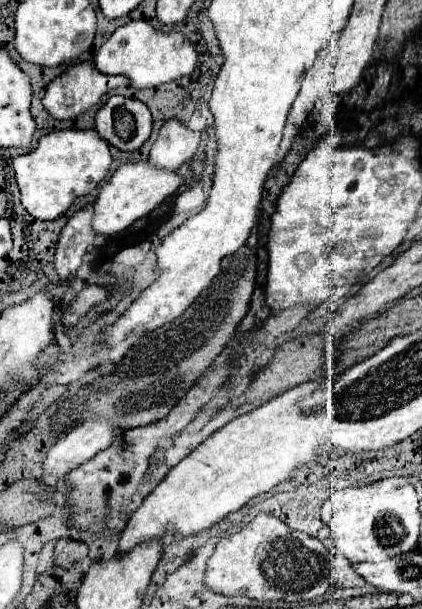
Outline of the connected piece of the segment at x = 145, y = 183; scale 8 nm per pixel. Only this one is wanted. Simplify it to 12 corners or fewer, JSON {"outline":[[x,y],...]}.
{"outline":[[150,161],[124,163],[94,203],[94,231],[114,235],[182,185]]}

